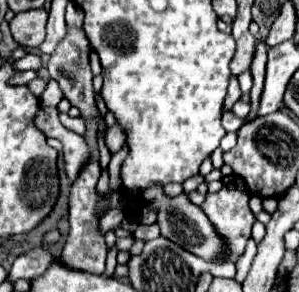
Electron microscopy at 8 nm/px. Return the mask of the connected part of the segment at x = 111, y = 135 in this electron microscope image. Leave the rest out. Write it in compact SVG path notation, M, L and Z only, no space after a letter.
M115 124L115 126L111 126L109 128L109 132L107 132L107 142L109 142L109 150L111 150L111 154L115 154L123 144L125 144L125 130L123 130L123 126L121 124Z

